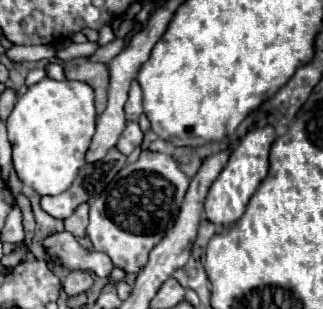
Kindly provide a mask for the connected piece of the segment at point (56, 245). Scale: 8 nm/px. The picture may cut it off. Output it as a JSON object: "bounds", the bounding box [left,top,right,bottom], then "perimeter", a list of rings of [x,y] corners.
{"bounds":[44,231,114,277],"perimeter":[[[68,231],[56,233],[56,235],[48,237],[44,243],[46,243],[48,251],[56,255],[58,263],[70,271],[78,269],[78,271],[90,271],[98,277],[108,277],[114,269],[112,259],[108,259],[108,255],[82,247],[76,241],[76,237]]]}

